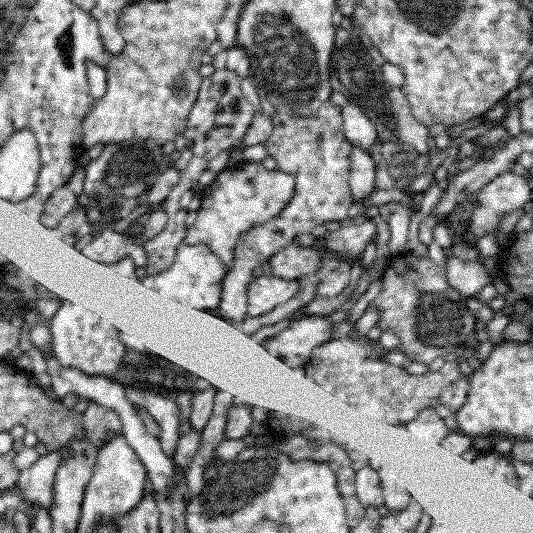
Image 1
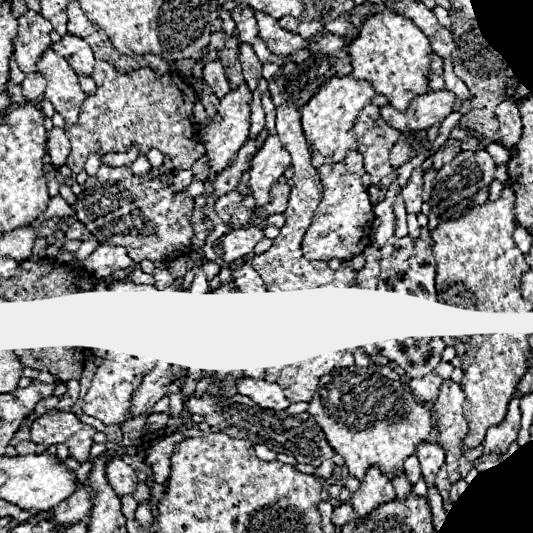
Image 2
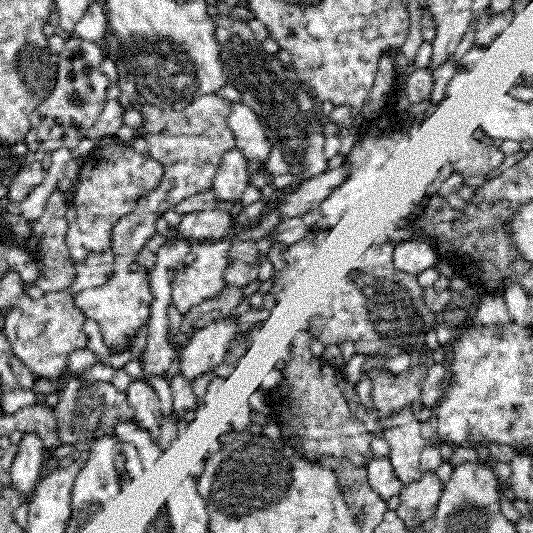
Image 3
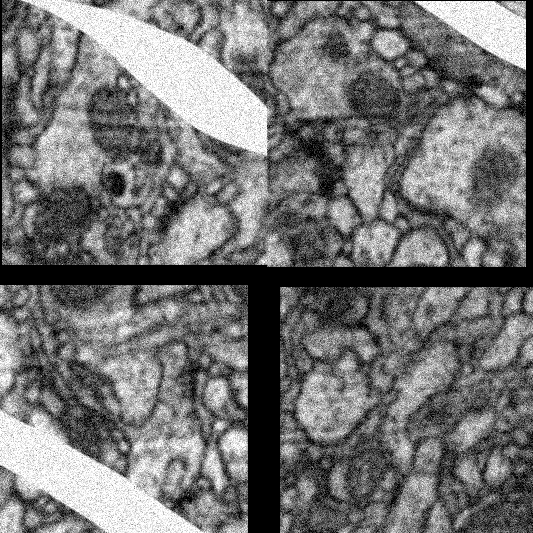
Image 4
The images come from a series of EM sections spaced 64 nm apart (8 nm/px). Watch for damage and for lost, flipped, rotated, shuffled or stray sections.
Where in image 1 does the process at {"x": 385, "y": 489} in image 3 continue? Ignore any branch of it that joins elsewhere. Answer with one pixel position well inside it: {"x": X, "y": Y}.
{"x": 368, "y": 481}

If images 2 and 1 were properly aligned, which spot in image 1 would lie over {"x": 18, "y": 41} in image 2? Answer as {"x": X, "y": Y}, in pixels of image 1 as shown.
{"x": 411, "y": 532}

